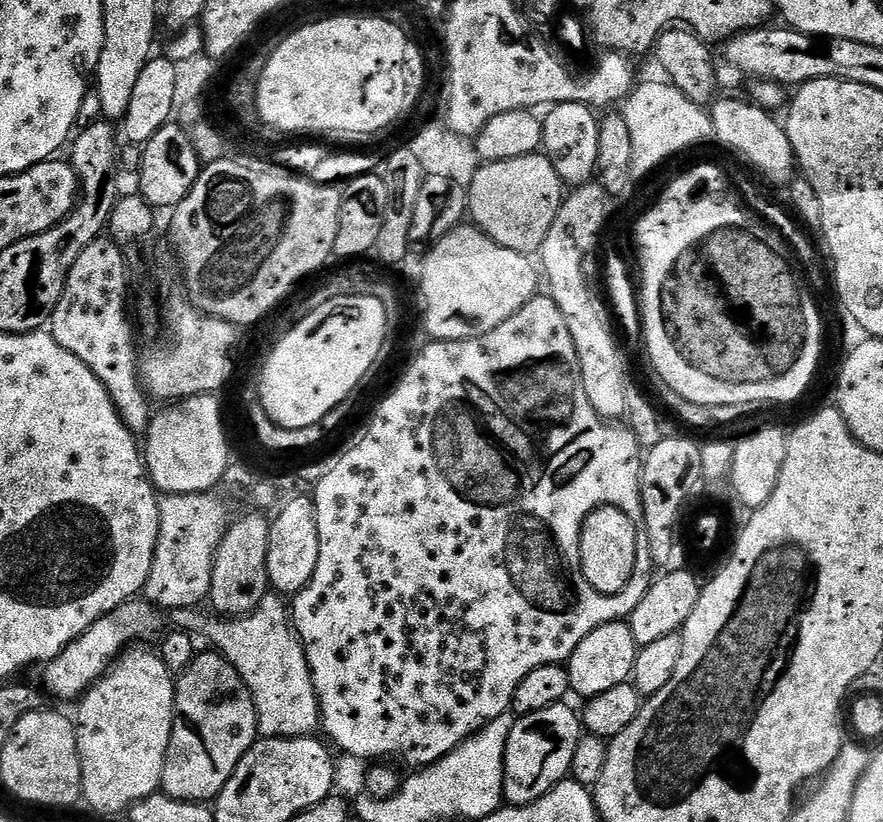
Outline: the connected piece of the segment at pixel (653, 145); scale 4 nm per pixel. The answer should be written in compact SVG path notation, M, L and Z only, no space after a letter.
M656 80L650 81L649 84L637 83L622 104L622 113L630 128L633 143L632 175L636 178L650 175L659 164L666 163L671 156L676 156L679 152L684 152L687 148L702 143L703 140L711 141L714 136L711 115L701 105L690 102L690 98L686 98L686 94L682 94L682 90L678 90L675 84L663 83L659 84Z

